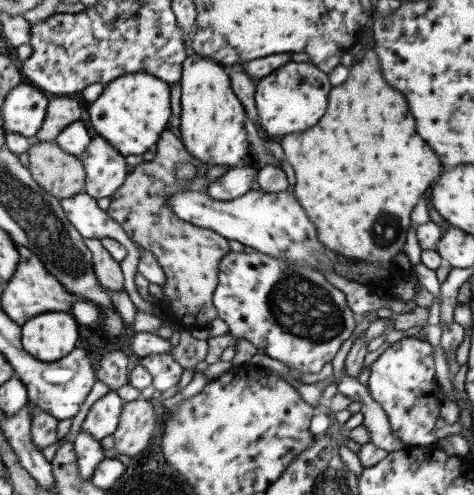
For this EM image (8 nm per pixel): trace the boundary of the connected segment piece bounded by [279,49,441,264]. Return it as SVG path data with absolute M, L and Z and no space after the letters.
M374 51L362 52L348 70L347 80L331 88L327 110L321 120L309 130L285 135L279 144L284 160L293 168L295 182L291 192L314 224L319 242L336 255L352 261L390 264L394 254L403 248L409 212L429 188L431 180L439 176L441 166L425 142L421 142L419 136L413 136L414 118L405 98L383 80Z

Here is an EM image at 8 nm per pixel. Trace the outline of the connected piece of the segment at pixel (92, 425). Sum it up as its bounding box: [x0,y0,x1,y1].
[80,391,123,442]

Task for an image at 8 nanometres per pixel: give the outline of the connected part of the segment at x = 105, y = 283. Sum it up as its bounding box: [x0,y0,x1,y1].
[82,238,123,291]

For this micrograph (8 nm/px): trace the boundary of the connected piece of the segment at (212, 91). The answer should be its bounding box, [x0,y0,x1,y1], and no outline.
[177,55,249,167]

